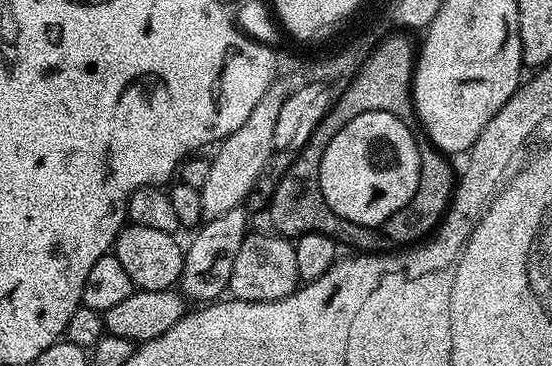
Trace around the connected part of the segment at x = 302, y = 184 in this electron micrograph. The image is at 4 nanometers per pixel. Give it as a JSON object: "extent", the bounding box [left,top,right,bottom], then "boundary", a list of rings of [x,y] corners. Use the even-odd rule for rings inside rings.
{"extent":[269,34,457,245],"boundary":[[[406,34],[387,35],[380,43],[376,42],[372,53],[360,65],[360,69],[351,79],[348,79],[331,108],[323,111],[323,119],[313,129],[309,141],[295,152],[295,160],[289,165],[285,177],[277,185],[269,204],[269,216],[276,232],[283,233],[287,227],[287,206],[294,201],[295,195],[308,195],[311,199],[318,200],[321,196],[321,157],[325,157],[325,149],[333,137],[353,117],[357,117],[366,111],[384,111],[393,113],[413,133],[417,141],[417,153],[421,161],[419,170],[419,184],[417,193],[393,217],[383,222],[382,234],[387,234],[391,243],[403,243],[399,245],[415,245],[426,240],[438,228],[442,218],[447,214],[447,208],[451,205],[451,197],[455,193],[457,182],[456,168],[451,168],[452,160],[444,152],[432,143],[428,137],[423,124],[419,122],[419,116],[415,113],[415,100],[413,98],[413,80],[415,78],[415,61],[417,58],[417,47],[413,42],[406,39]]]}

